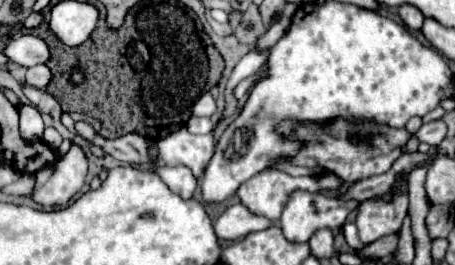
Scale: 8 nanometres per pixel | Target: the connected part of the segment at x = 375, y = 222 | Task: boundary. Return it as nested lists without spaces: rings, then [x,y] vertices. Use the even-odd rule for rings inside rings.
[[[408,174],[400,176],[388,190],[388,200],[380,196],[360,202],[356,226],[364,244],[370,244],[382,236],[396,234],[408,212]]]

